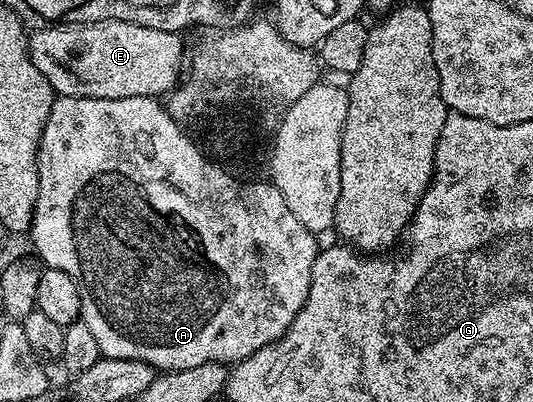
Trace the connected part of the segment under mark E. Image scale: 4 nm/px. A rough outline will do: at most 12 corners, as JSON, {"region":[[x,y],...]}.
{"region":[[47,23],[27,50],[61,97],[162,98],[183,37]]}

